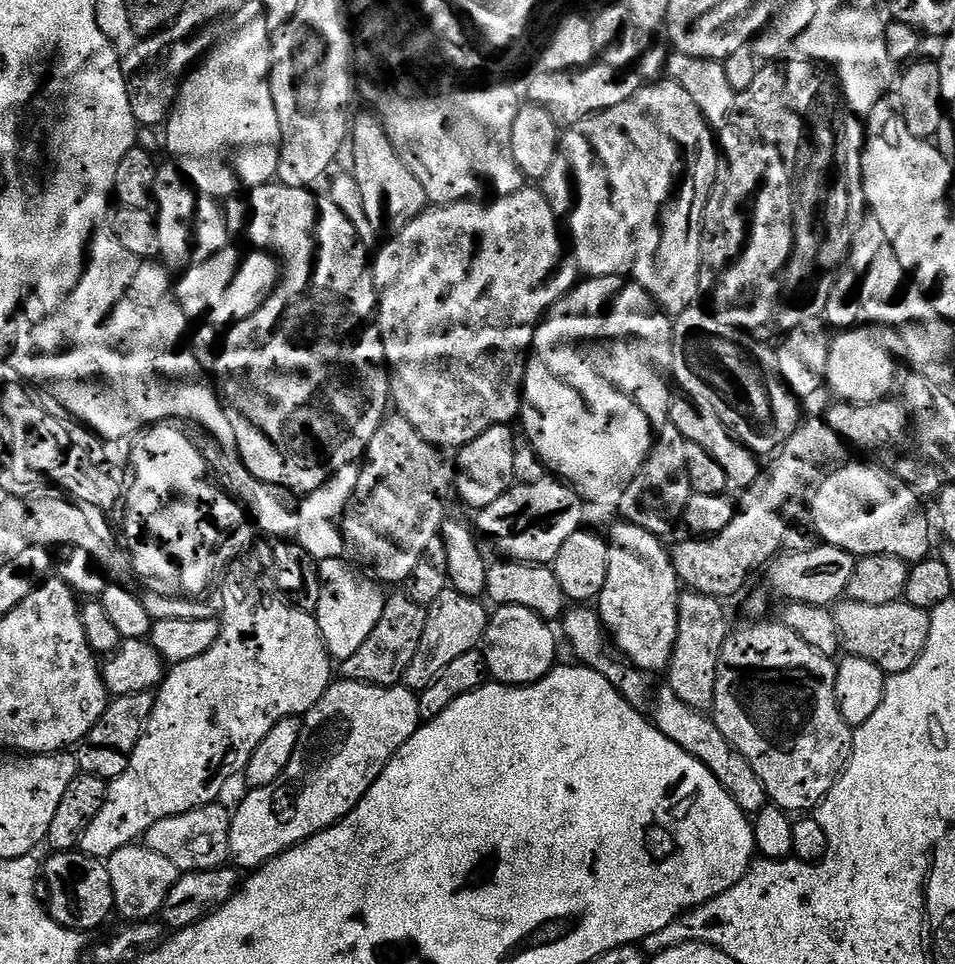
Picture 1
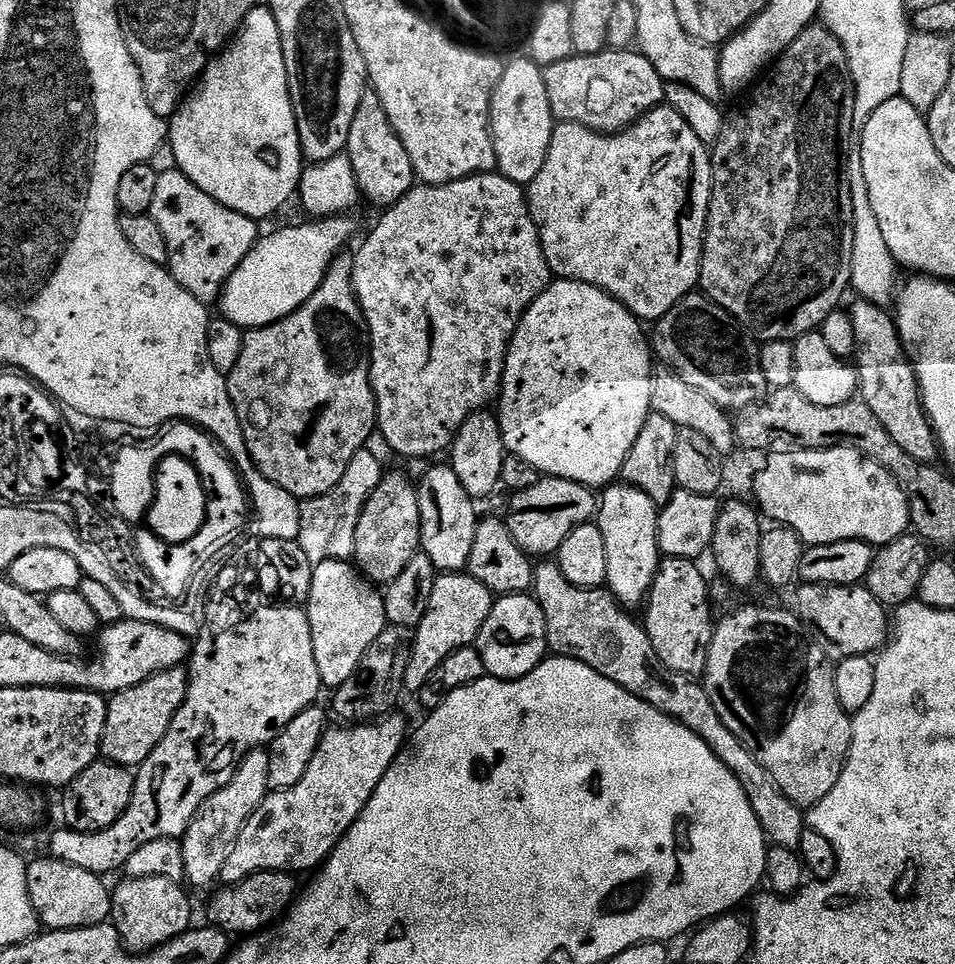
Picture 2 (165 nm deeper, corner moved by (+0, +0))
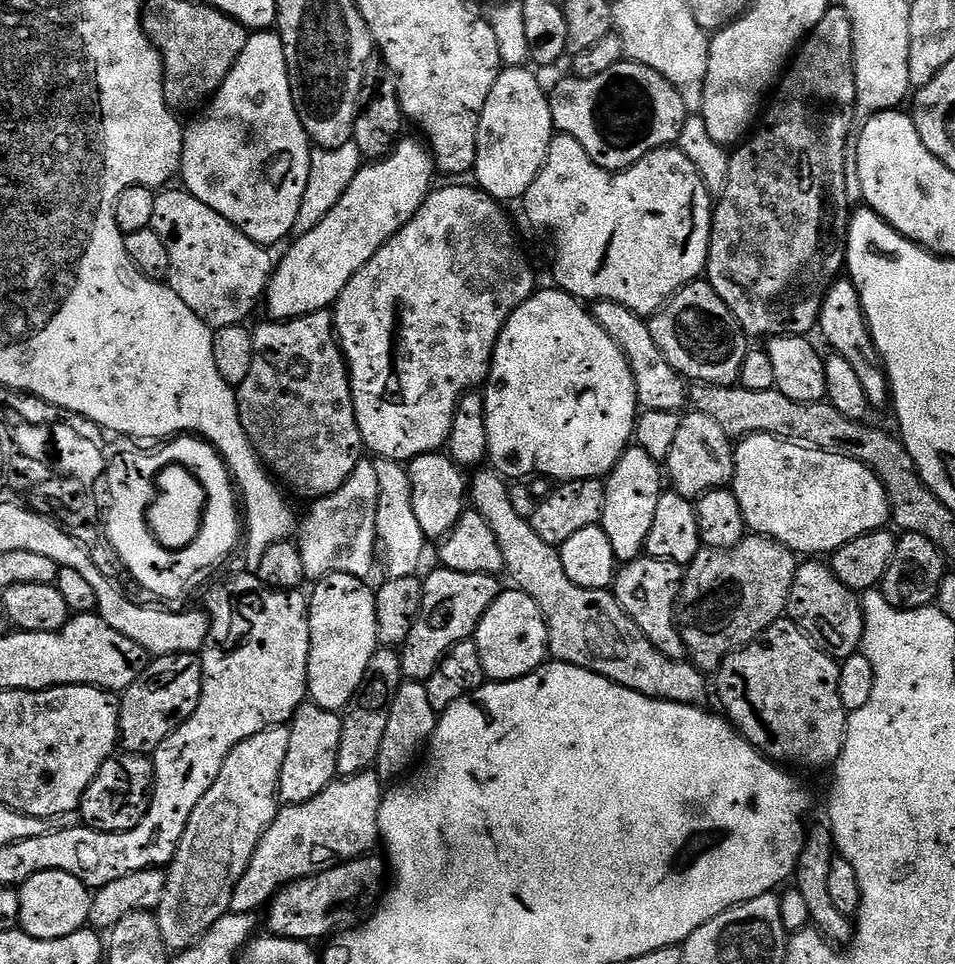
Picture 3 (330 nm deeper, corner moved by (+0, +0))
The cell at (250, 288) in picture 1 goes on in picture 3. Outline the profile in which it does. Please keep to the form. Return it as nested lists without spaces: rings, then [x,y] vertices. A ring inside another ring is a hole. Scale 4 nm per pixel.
[[[401,139],[391,156],[361,167],[354,182],[350,182],[346,194],[338,198],[338,206],[334,206],[334,210],[330,210],[330,214],[326,214],[326,218],[322,218],[322,222],[318,222],[314,230],[297,235],[291,241],[292,249],[284,257],[279,257],[268,283],[266,304],[268,302],[268,312],[272,315],[269,317],[273,321],[296,320],[312,312],[331,309],[342,290],[346,290],[346,282],[350,282],[350,278],[354,278],[354,274],[358,274],[358,270],[362,270],[362,266],[366,266],[366,262],[370,262],[370,258],[374,258],[378,250],[382,250],[385,242],[394,238],[394,234],[398,234],[398,230],[402,230],[402,226],[406,226],[406,222],[414,218],[434,187],[432,153],[419,139],[416,140]]]

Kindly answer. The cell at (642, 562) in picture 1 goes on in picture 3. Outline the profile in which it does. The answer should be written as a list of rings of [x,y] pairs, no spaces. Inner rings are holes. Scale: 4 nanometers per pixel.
[[[630,446],[619,462],[612,467],[604,486],[604,518],[602,527],[610,546],[614,546],[617,561],[636,560],[644,552],[644,543],[658,511],[658,498],[662,491],[662,468],[646,450]]]

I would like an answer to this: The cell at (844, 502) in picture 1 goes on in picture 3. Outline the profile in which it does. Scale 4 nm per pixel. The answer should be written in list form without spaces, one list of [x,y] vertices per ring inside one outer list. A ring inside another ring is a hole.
[[[765,432],[743,437],[735,445],[734,451],[736,469],[730,487],[738,498],[738,506],[742,506],[745,525],[757,536],[769,536],[797,554],[831,554],[846,542],[867,532],[881,531],[889,523],[887,490],[876,473],[854,458]]]

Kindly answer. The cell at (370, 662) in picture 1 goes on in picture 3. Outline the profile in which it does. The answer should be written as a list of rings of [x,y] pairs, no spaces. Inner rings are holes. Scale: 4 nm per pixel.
[[[392,646],[377,647],[374,658],[370,658],[370,666],[366,666],[362,686],[358,686],[354,698],[342,712],[337,777],[357,776],[359,772],[367,772],[375,765],[378,746],[382,746],[382,734],[386,734],[386,722],[390,719],[390,706],[394,706],[394,694],[398,694],[405,680],[399,651]]]

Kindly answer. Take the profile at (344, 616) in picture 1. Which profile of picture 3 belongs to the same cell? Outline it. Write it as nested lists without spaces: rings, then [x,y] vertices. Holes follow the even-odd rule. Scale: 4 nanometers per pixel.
[[[330,574],[315,581],[308,600],[310,658],[308,659],[308,696],[311,703],[331,712],[340,712],[354,698],[370,658],[380,644],[376,594],[368,580],[350,574]]]

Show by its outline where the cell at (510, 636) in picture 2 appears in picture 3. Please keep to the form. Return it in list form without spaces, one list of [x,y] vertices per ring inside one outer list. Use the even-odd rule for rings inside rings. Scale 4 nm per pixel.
[[[501,591],[476,627],[478,658],[482,658],[485,677],[492,682],[522,678],[541,667],[549,655],[548,627],[538,602],[525,592],[511,591]]]

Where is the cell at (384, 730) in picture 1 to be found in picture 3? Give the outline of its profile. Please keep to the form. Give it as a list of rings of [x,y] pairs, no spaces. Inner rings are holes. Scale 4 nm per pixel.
[[[369,770],[359,772],[357,776],[346,776],[333,780],[330,786],[326,786],[326,790],[322,790],[322,794],[310,798],[310,802],[281,807],[274,822],[266,830],[266,834],[262,834],[246,866],[246,874],[242,874],[234,890],[234,898],[230,898],[230,910],[234,914],[246,914],[247,916],[259,913],[259,908],[261,907],[261,911],[265,906],[271,904],[276,893],[287,884],[293,884],[296,880],[304,880],[308,876],[316,876],[348,860],[356,860],[362,855],[371,853],[375,849],[372,847],[381,839],[381,799],[382,781],[375,771]]]

